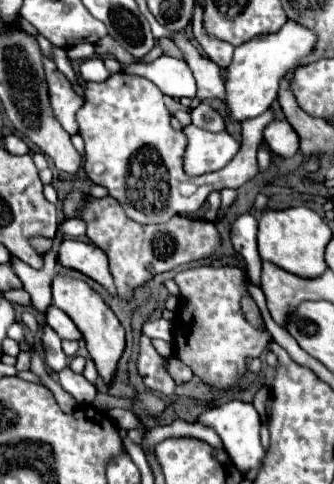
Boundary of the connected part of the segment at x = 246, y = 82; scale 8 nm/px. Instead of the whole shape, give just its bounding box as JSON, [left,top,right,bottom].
[226,20,318,122]

